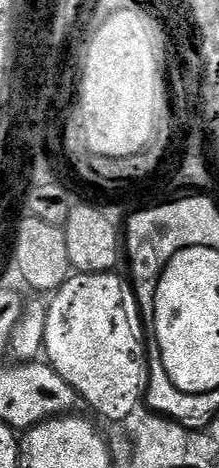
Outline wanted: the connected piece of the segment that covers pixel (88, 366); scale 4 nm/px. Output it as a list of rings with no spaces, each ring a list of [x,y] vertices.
[[[108,271],[108,272],[82,272],[80,274],[73,274],[73,275],[70,275],[68,282],[65,283],[62,288],[59,288],[59,289],[57,289],[56,292],[52,293],[50,300],[53,300],[53,301],[51,301],[51,302],[48,301],[47,307],[45,309],[45,347],[43,349],[43,356],[44,356],[44,359],[51,365],[51,367],[53,367],[54,370],[57,371],[57,373],[60,374],[66,380],[66,382],[77,391],[78,397],[80,397],[80,399],[82,401],[84,401],[84,403],[86,400],[86,402],[89,403],[90,406],[93,407],[94,410],[97,411],[98,414],[101,415],[103,419],[105,419],[105,420],[117,420],[117,422],[123,422],[127,418],[127,414],[131,414],[131,410],[135,410],[136,408],[140,408],[140,407],[142,407],[142,404],[143,404],[143,393],[145,391],[145,386],[147,383],[147,348],[146,348],[146,345],[144,345],[144,346],[141,345],[142,337],[139,335],[139,332],[138,332],[139,337],[137,337],[137,332],[135,329],[133,329],[133,320],[131,317],[129,317],[128,310],[125,309],[125,292],[126,292],[126,296],[127,296],[126,281],[124,279],[122,279],[123,281],[121,281],[119,277],[113,276],[113,275],[117,275],[117,274],[114,274],[112,271]]]

